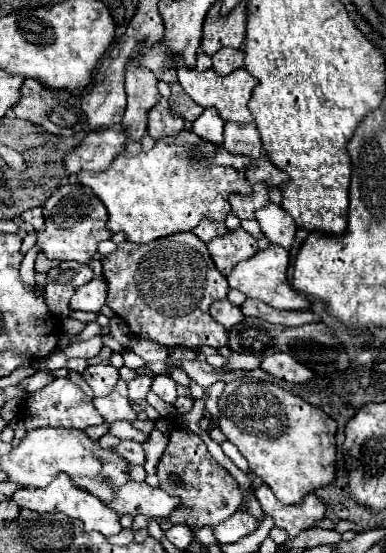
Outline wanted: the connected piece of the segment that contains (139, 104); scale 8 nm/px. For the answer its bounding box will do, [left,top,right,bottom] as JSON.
[122,63,158,141]

